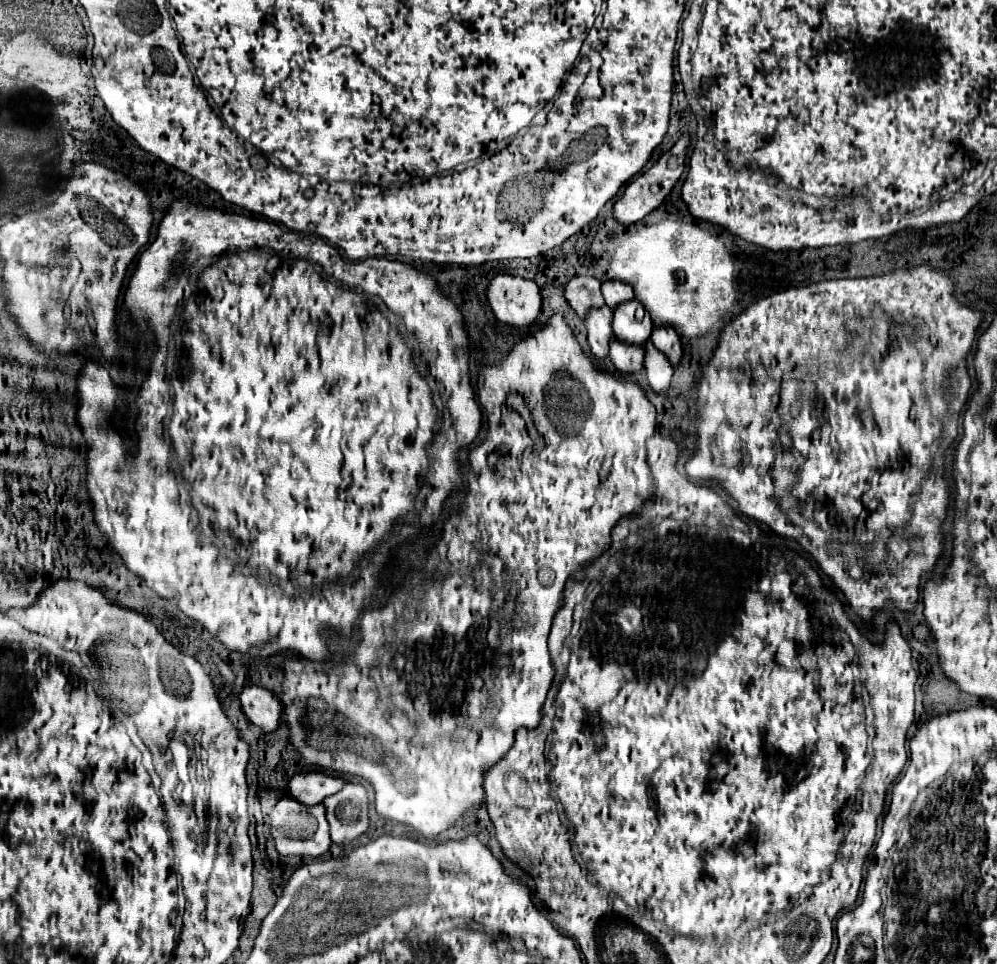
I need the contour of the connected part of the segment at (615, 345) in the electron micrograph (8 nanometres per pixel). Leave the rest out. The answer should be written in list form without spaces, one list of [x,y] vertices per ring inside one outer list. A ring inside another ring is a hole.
[[[611,340],[609,356],[619,372],[635,374],[635,372],[643,370],[641,362],[645,360],[645,348],[635,346],[635,344],[627,344],[627,342],[619,342],[619,340]]]

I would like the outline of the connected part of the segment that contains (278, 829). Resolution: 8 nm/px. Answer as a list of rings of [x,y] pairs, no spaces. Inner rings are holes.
[[[281,798],[275,806],[275,818],[271,820],[271,836],[275,838],[275,846],[277,852],[281,856],[313,856],[319,858],[323,856],[329,848],[331,848],[331,840],[329,840],[329,824],[325,818],[325,808],[317,806],[317,808],[309,808],[303,802],[297,802],[295,798]]]

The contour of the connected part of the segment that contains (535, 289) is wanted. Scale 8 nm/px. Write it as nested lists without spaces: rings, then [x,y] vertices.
[[[499,274],[487,288],[487,298],[499,322],[527,330],[541,312],[541,290],[533,280]]]

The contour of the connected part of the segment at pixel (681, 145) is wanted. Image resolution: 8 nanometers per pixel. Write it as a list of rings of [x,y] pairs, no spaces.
[[[683,132],[681,138],[673,144],[671,150],[667,150],[659,160],[657,164],[653,164],[649,170],[645,170],[641,176],[637,176],[635,180],[629,182],[629,186],[625,188],[621,200],[617,200],[615,208],[613,208],[613,214],[619,222],[623,224],[631,224],[631,222],[637,222],[641,218],[645,218],[651,210],[655,210],[663,200],[665,196],[671,192],[671,188],[675,186],[675,182],[681,178],[683,170],[685,170],[685,156],[687,156],[687,150],[689,150],[689,144],[691,144],[691,134],[689,132]]]

